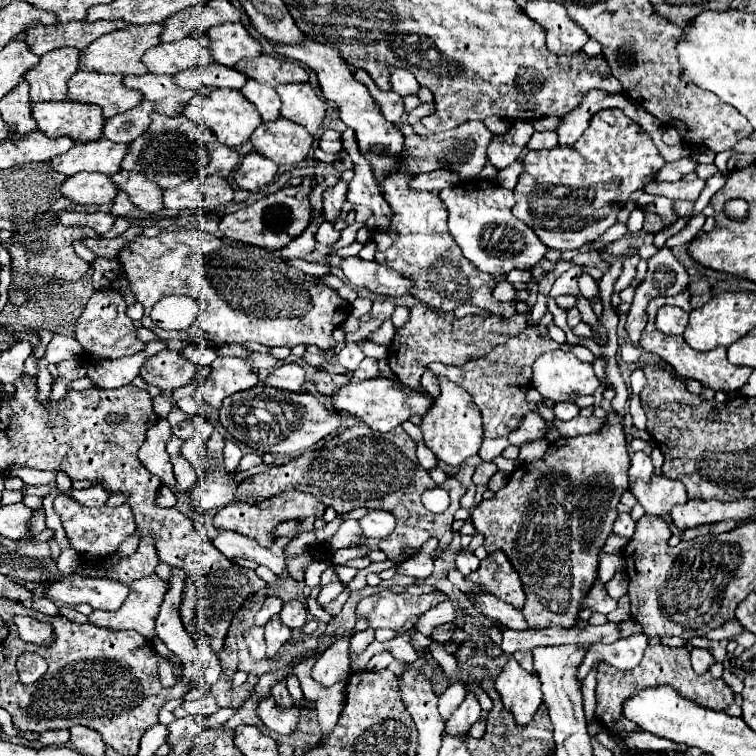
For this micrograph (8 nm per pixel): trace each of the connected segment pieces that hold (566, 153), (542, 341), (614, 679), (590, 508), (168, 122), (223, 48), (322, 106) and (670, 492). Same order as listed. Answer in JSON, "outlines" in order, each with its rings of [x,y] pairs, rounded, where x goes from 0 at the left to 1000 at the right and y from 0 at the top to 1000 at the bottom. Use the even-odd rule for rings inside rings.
{"outlines":[[[[804,143],[783,153],[778,172],[767,180],[762,193],[696,201],[693,228],[680,249],[683,270],[677,283],[701,299],[730,331],[759,331],[794,315],[815,294],[823,267],[828,267],[836,254],[865,241],[876,217],[878,209],[860,177],[825,153],[820,143]],[[772,246],[815,246],[820,257],[817,265],[802,265],[804,270],[780,278],[780,270],[772,267]],[[751,254],[762,265],[751,265]]],[[[701,431],[698,437],[693,437],[685,444],[677,444],[669,455],[656,458],[648,468],[643,468],[638,474],[630,474],[630,476],[616,479],[611,484],[590,484],[590,481],[574,479],[566,487],[574,495],[590,497],[601,508],[611,511],[627,526],[630,537],[638,545],[640,577],[659,579],[659,577],[669,577],[672,571],[683,569],[690,550],[698,542],[709,542],[709,537],[696,534],[696,529],[693,529],[693,524],[696,524],[693,519],[701,511],[704,481],[714,468],[720,468],[725,463],[735,463],[735,460],[741,460],[741,455],[728,447],[722,431]]],[[[857,854],[849,876],[831,889],[804,881],[802,876],[794,876],[790,881],[791,907],[788,907],[788,952],[791,958],[810,968],[812,974],[823,976],[823,974],[836,974],[841,968],[847,968],[847,963],[839,955],[831,955],[831,950],[823,944],[823,934],[831,923],[836,923],[841,915],[854,913],[854,910],[868,910],[868,907],[878,907],[886,905],[897,913],[897,918],[902,923],[910,923],[915,929],[921,929],[923,934],[931,937],[942,937],[942,939],[952,939],[960,937],[963,931],[971,929],[971,915],[968,910],[952,899],[952,897],[942,897],[939,889],[934,892],[921,892],[913,881],[913,862],[907,857],[884,857],[884,854]]],[[[812,545],[802,553],[804,563],[799,571],[762,577],[762,579],[738,579],[728,587],[722,601],[714,608],[701,614],[685,614],[675,627],[672,640],[653,653],[648,661],[638,661],[624,675],[627,698],[640,706],[643,730],[667,728],[693,770],[696,799],[690,812],[698,828],[717,831],[759,831],[765,825],[767,799],[775,791],[778,780],[791,767],[791,733],[810,706],[810,693],[817,683],[815,667],[820,656],[831,648],[831,619],[833,603],[828,593],[828,577],[823,569],[823,556]]],[[[204,148],[196,175],[190,175],[169,193],[169,204],[161,217],[161,225],[185,228],[196,238],[222,251],[246,241],[249,235],[267,233],[267,230],[286,230],[302,235],[312,225],[315,214],[317,206],[312,196],[294,193],[288,183],[280,177],[280,172],[275,172],[272,167],[265,167],[246,153],[222,156],[217,151]]],[[[296,29],[288,34],[280,34],[280,40],[270,42],[280,61],[283,82],[291,82],[296,87],[310,87],[315,79],[325,74],[339,74],[347,69],[347,58],[331,48],[331,42],[323,37],[320,29]]],[[[394,108],[368,114],[365,122],[373,130],[370,151],[386,161],[399,164],[415,180],[423,180],[434,138],[421,127],[418,116],[410,108]]],[[[865,630],[862,638],[841,635],[833,643],[833,651],[841,656],[844,667],[854,675],[854,680],[865,683],[881,683],[892,669],[910,664],[905,640],[881,630]]]]}

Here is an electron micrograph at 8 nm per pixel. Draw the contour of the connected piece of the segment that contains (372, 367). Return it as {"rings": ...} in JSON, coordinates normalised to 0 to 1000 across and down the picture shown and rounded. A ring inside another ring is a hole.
{"rings":[[[481,474],[476,479],[476,484],[466,492],[466,497],[471,503],[489,503],[489,500],[497,500],[500,497],[500,481],[495,474]]]}

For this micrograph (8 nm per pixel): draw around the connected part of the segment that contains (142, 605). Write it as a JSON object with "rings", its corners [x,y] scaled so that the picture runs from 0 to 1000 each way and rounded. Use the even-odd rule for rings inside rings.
{"rings":[[[206,759],[167,770],[172,786],[167,799],[153,810],[124,807],[116,817],[127,828],[148,831],[148,833],[180,833],[193,844],[204,844],[205,820],[214,791],[220,786],[222,772],[212,767]]]}

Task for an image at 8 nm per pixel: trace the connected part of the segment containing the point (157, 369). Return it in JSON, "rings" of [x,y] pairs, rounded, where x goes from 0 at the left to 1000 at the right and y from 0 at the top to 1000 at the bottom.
{"rings":[[[214,463],[206,471],[201,471],[185,489],[185,497],[212,516],[230,516],[238,511],[246,511],[257,495],[259,481],[241,471],[235,463]]]}

